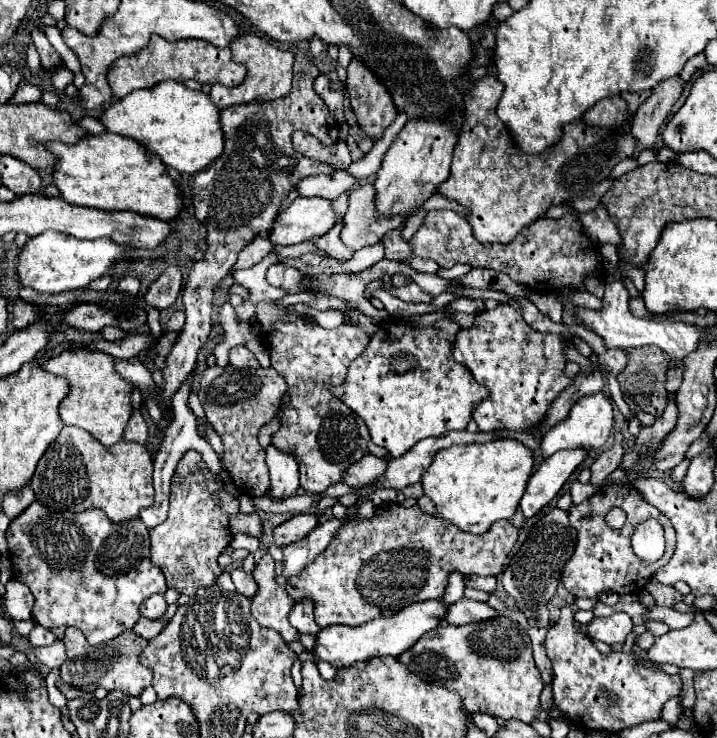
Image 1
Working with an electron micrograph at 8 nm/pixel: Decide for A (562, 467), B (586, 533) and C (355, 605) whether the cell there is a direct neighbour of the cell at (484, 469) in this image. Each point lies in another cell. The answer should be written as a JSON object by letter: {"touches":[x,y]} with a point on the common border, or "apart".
{"A":{"touches":[525,486]},"B":"apart","C":{"touches":[468,531]}}

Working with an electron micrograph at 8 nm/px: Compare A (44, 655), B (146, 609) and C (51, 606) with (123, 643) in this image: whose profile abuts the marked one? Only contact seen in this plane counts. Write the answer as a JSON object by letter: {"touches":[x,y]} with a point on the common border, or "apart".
{"A":{"touches":[65,653]},"B":"apart","C":{"touches":[100,643]}}

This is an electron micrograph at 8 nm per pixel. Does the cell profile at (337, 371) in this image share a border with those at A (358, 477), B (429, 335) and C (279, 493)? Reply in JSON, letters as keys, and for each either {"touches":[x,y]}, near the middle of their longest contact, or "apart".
{"A":{"touches":[360,457]},"B":{"touches":[351,408]},"C":{"touches":[292,456]}}

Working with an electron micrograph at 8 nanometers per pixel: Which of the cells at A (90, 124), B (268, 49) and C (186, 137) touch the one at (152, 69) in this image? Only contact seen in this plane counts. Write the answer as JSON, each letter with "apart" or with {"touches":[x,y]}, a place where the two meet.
{"A":"apart","B":{"touches":[241,63]},"C":{"touches":[149,87]}}

